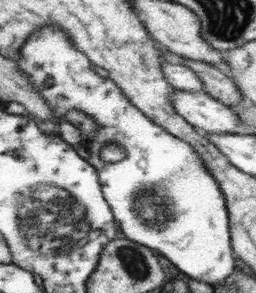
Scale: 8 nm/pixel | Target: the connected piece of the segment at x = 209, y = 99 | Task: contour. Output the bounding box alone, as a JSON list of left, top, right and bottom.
[172,89,240,133]

